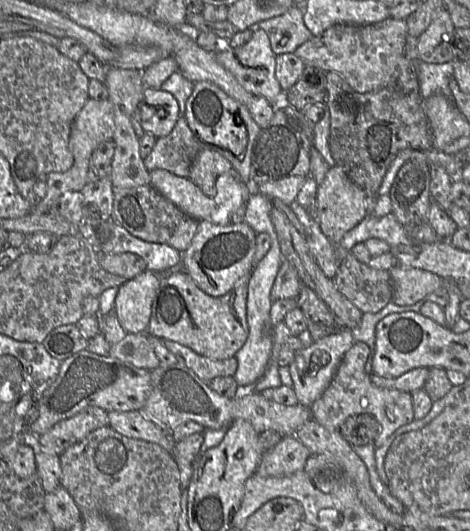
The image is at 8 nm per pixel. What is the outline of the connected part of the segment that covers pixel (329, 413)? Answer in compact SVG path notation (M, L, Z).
M355 341L345 353L327 389L309 407L313 420L332 431L338 431L349 416L371 414L382 427L381 433L372 442L379 448L398 428L414 421L414 410L410 392L380 388L371 382L371 372L366 369L368 356L369 347L363 342Z

